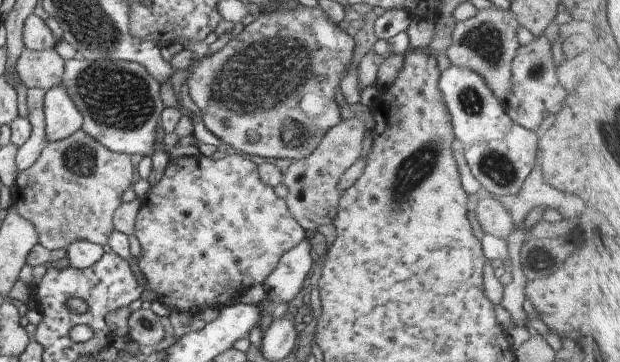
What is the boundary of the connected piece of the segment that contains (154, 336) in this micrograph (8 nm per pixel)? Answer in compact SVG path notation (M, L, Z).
M150 309L131 311L127 319L128 337L141 346L154 346L163 339L160 317Z

